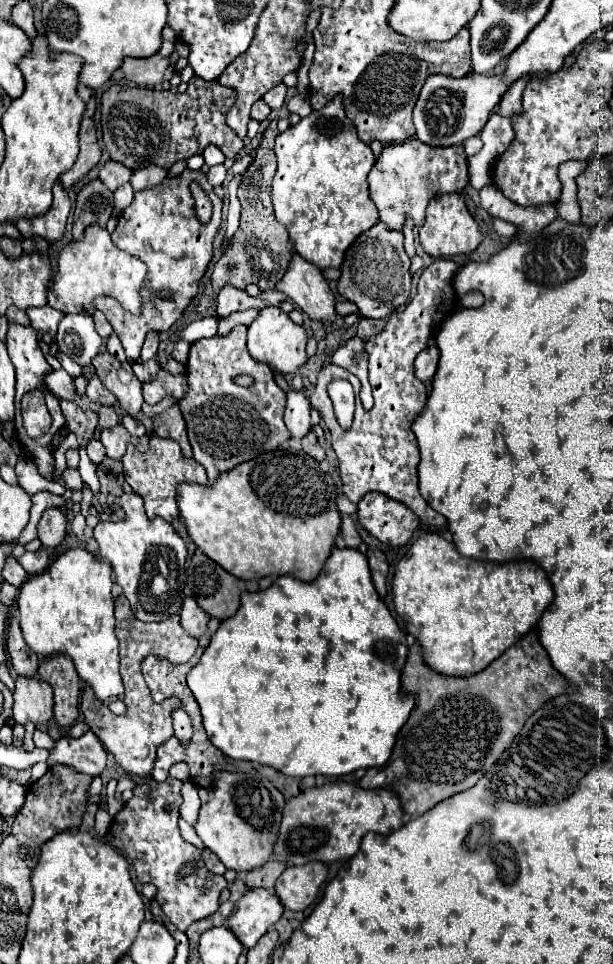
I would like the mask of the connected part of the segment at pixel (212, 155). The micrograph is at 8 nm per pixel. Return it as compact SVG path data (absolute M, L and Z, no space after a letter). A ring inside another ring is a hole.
M208 146L204 152L202 152L202 156L204 156L204 160L206 160L206 164L208 166L216 166L216 164L224 164L224 156L222 156L222 152L220 152L220 148L216 148L216 146Z

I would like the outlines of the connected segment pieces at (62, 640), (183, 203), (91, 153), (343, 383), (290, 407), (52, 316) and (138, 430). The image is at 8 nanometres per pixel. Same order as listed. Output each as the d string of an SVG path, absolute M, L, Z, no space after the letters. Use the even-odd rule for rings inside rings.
M68 548L64 554L60 554L42 574L36 574L36 576L30 576L22 588L20 588L20 594L18 594L18 612L20 612L20 628L22 628L22 634L24 634L24 640L26 644L38 654L38 656L48 656L52 652L66 652L74 664L76 664L76 670L82 678L84 684L90 684L94 688L94 694L96 698L100 698L102 702L108 700L108 698L114 698L114 696L120 696L124 692L124 686L122 686L122 678L120 678L120 672L118 672L118 638L116 638L116 618L114 618L114 598L110 596L110 590L112 590L112 568L108 562L102 562L98 560L94 554L86 552L84 548Z
M184 170L176 178L166 178L156 188L148 188L134 194L134 202L118 218L118 226L112 232L112 242L124 252L140 258L148 266L146 282L140 292L142 310L138 314L126 312L120 304L108 304L106 296L96 298L92 304L108 318L116 336L126 350L126 356L136 362L140 348L148 332L164 332L174 326L186 306L198 294L200 280L206 266L212 260L212 240L218 232L222 218L222 200L214 194L202 170ZM190 182L198 182L214 204L214 214L208 224L202 224L194 212L194 198L190 194Z
M82 118L80 124L80 154L74 162L74 166L70 170L66 170L60 176L60 182L66 190L70 190L82 176L86 176L100 160L100 146L98 146L98 138L96 138L96 128L94 128L94 120L92 118Z
M334 380L328 384L328 396L334 400L334 406L338 410L340 426L350 428L352 416L354 416L354 392L352 384L348 380Z
M290 390L288 394L288 404L286 404L286 428L292 432L292 438L304 438L306 432L312 428L310 422L310 402L302 392Z
M48 304L42 306L42 308L28 308L26 314L30 316L30 322L32 322L32 328L34 328L34 330L38 330L38 332L48 332L48 334L52 334L52 338L56 336L58 322L64 318L62 312L56 312L56 310L50 308Z
M128 414L122 416L122 426L124 426L132 436L138 436L138 438L140 438L140 436L146 434L146 428L144 428L138 420L134 420L132 416L128 416Z

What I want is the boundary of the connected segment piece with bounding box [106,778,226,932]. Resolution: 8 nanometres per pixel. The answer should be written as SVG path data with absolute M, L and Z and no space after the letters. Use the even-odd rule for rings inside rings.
M166 778L164 782L142 780L134 788L134 798L116 814L106 842L134 864L140 882L152 882L158 888L158 904L170 922L184 932L192 922L218 910L218 896L226 888L226 880L224 876L212 874L202 862L202 852L182 840L178 830L178 808L182 804L180 788L182 782L176 778Z

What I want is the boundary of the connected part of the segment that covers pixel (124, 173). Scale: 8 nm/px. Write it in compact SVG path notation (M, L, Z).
M108 160L108 162L104 164L104 168L100 170L98 176L100 176L100 180L114 192L114 190L118 190L122 184L126 184L126 182L130 180L132 170L128 170L126 166L122 166L122 164L114 162L114 160Z

